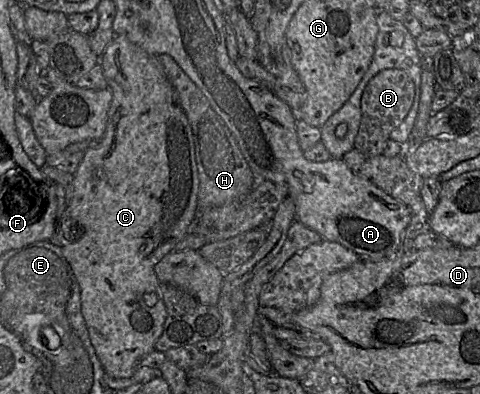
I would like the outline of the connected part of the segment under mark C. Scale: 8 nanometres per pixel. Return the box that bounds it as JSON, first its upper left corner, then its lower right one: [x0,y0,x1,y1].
[52,36,239,378]

